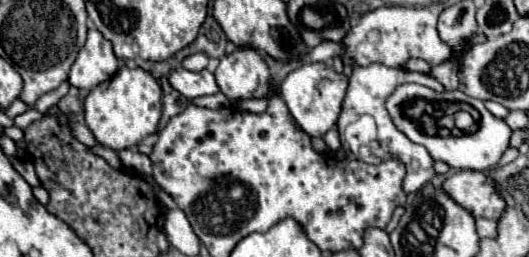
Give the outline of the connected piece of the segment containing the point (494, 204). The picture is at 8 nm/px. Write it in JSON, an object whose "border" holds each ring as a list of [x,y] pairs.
{"border":[[[459,171],[449,175],[441,189],[473,217],[497,219],[505,209],[505,201],[497,195],[493,179],[481,171]]]}

